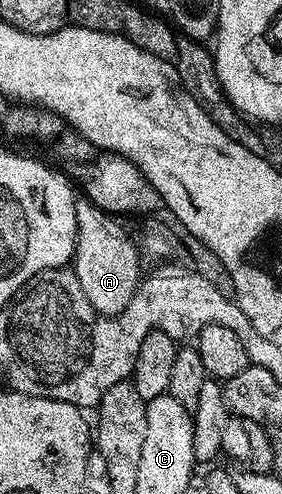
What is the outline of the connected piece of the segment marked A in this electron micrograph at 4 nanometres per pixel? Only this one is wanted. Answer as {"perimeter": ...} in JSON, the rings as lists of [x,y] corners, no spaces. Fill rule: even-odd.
{"perimeter":[[[86,198],[77,199],[74,271],[78,282],[82,282],[82,291],[86,294],[86,298],[90,298],[90,306],[94,306],[94,310],[98,310],[102,316],[115,317],[122,314],[122,310],[126,310],[126,306],[130,306],[136,289],[142,283],[140,252],[136,249],[135,239],[120,224],[123,223],[111,212],[103,212],[101,208],[94,206]]]}

